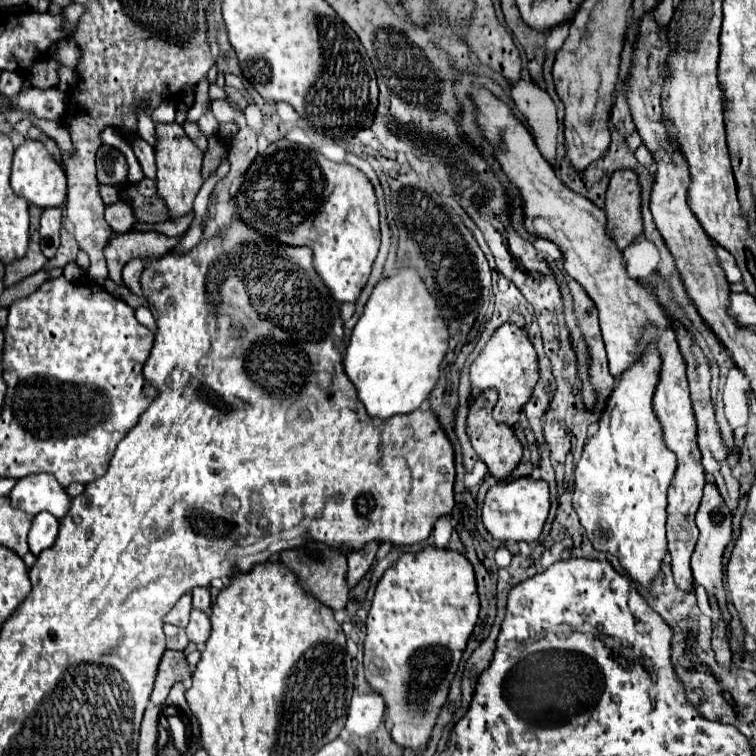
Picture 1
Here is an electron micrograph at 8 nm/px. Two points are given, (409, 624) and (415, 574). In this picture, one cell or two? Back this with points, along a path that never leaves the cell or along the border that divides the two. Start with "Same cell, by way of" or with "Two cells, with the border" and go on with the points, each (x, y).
Same cell, by way of (435, 614), (439, 590)

